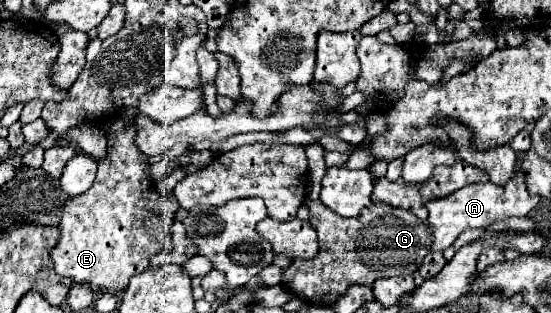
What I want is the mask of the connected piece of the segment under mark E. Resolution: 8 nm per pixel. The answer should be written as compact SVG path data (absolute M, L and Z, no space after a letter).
M120 117L108 129L110 137L114 137L114 149L106 153L106 159L98 161L98 173L92 187L78 197L70 197L64 205L60 221L60 241L50 253L58 275L70 277L74 283L86 283L92 287L96 285L108 291L126 289L130 277L142 273L148 267L150 257L170 243L170 225L174 221L174 213L180 207L174 197L160 197L156 183L148 177L148 157L134 145L134 127L128 127L130 121L132 117Z

